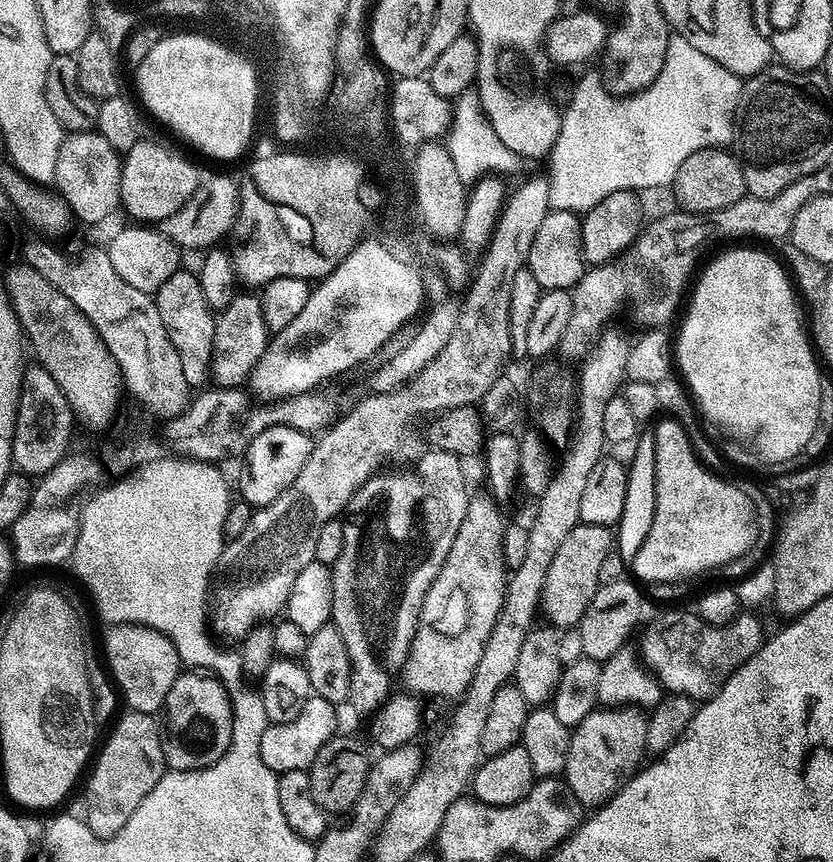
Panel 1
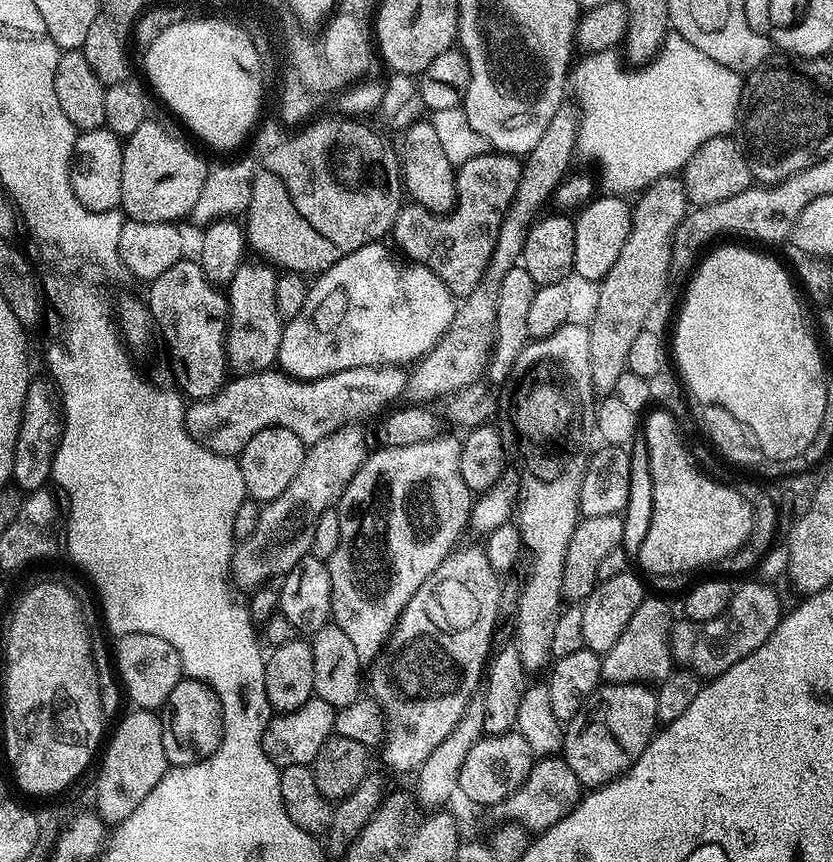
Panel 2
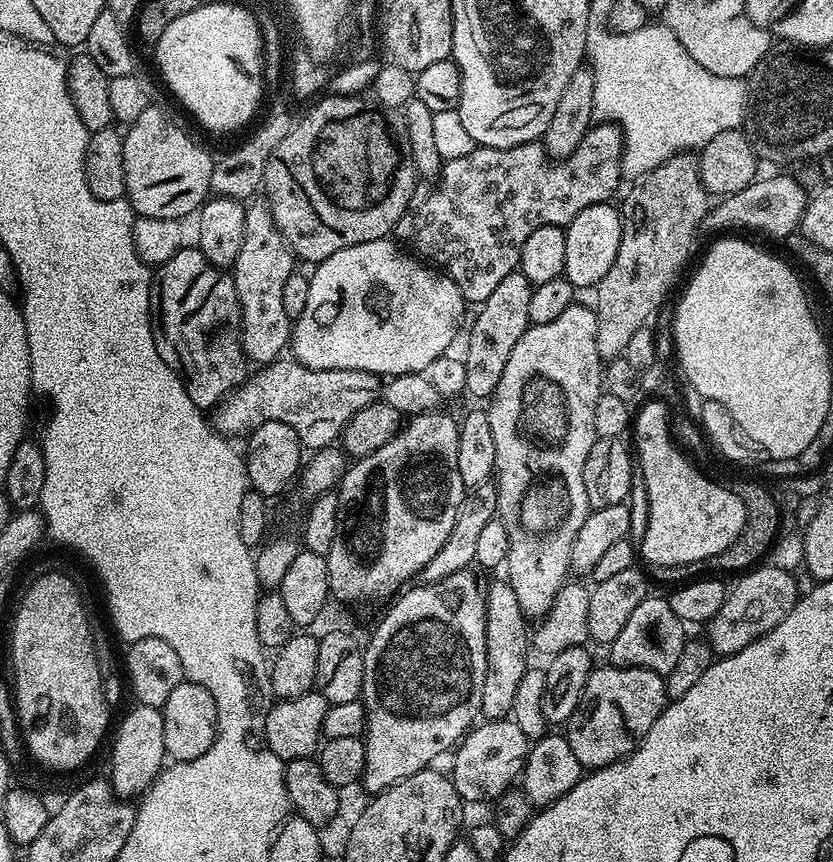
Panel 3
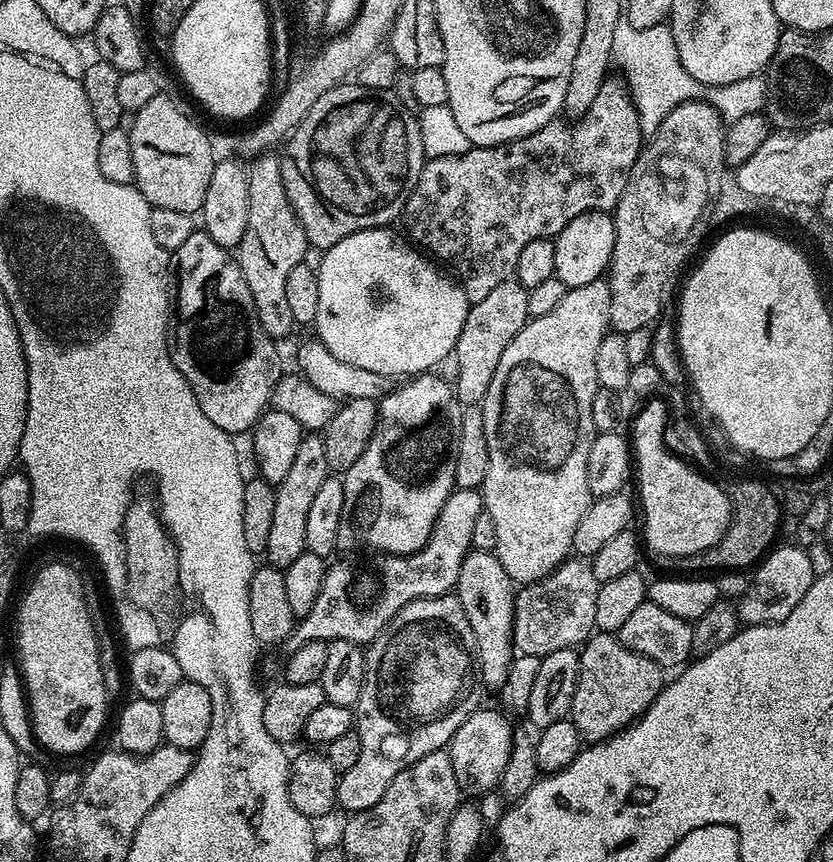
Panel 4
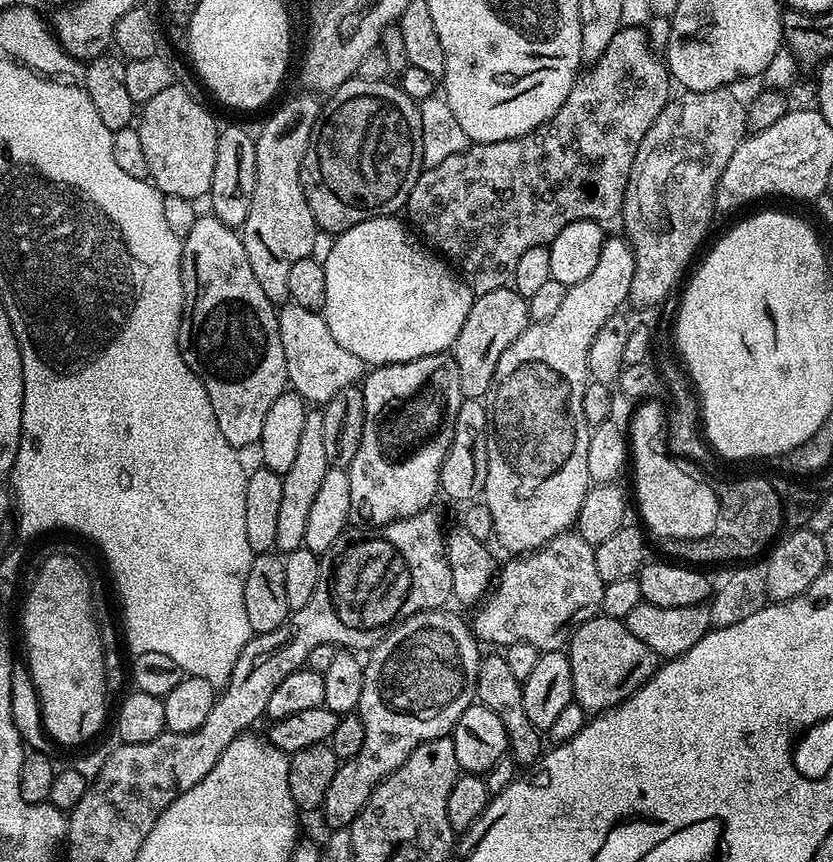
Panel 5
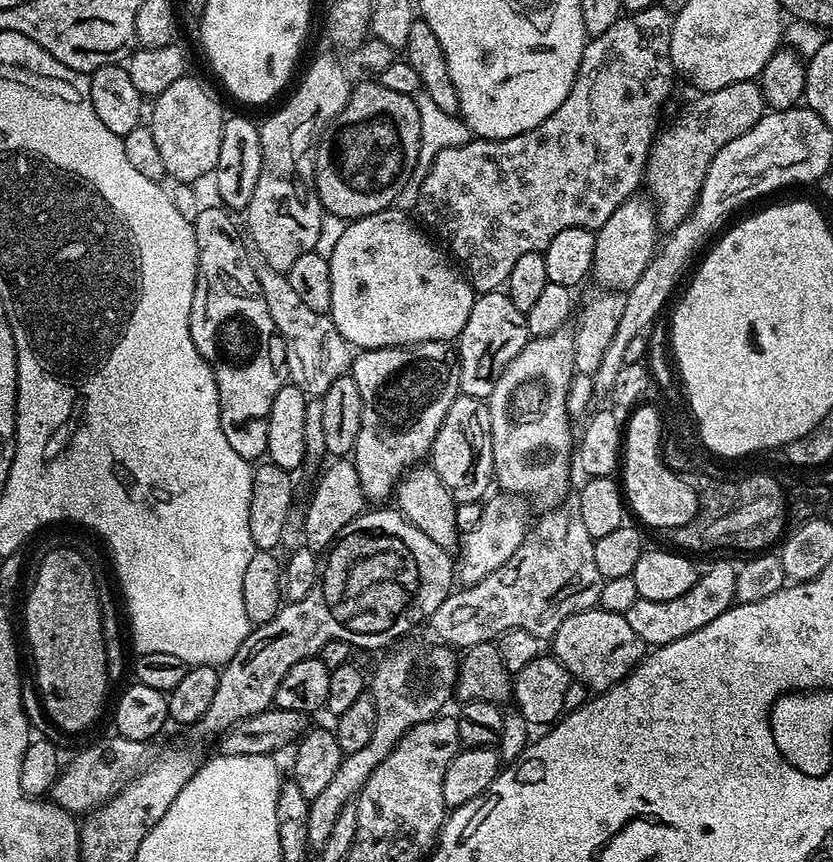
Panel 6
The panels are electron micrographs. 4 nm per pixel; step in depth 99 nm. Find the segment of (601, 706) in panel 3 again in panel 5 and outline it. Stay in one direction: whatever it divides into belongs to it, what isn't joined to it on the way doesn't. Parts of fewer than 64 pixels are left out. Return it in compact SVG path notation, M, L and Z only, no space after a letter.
M597 614L578 624L566 645L566 651L570 662L570 674L574 678L572 695L575 703L584 707L585 713L588 714L599 714L610 708L617 708L623 700L634 695L662 663L661 657L657 656L654 650L650 650L650 646L638 642L638 638L630 634L623 620L615 620L613 616L603 614Z

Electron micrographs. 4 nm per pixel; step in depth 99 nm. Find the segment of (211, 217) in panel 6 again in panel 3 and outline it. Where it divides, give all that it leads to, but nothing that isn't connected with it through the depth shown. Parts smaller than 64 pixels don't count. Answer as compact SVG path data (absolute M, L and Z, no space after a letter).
M199 247L179 248L174 258L159 265L154 272L152 285L152 333L158 346L158 354L174 374L186 386L190 402L201 410L215 409L234 389L240 387L250 375L250 361L244 352L240 337L240 295L232 281L231 271L215 268L200 252Z

